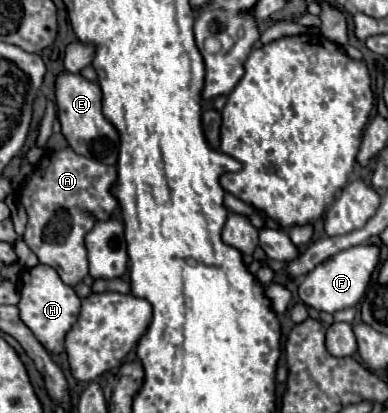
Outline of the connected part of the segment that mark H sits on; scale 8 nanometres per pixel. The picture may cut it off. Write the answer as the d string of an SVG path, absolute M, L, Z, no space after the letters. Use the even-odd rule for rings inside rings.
M38 265L34 269L26 269L20 279L20 303L18 303L22 321L34 331L38 341L50 351L60 353L64 349L64 335L76 323L76 315L80 311L80 299L71 286L62 283L58 273L52 267Z

